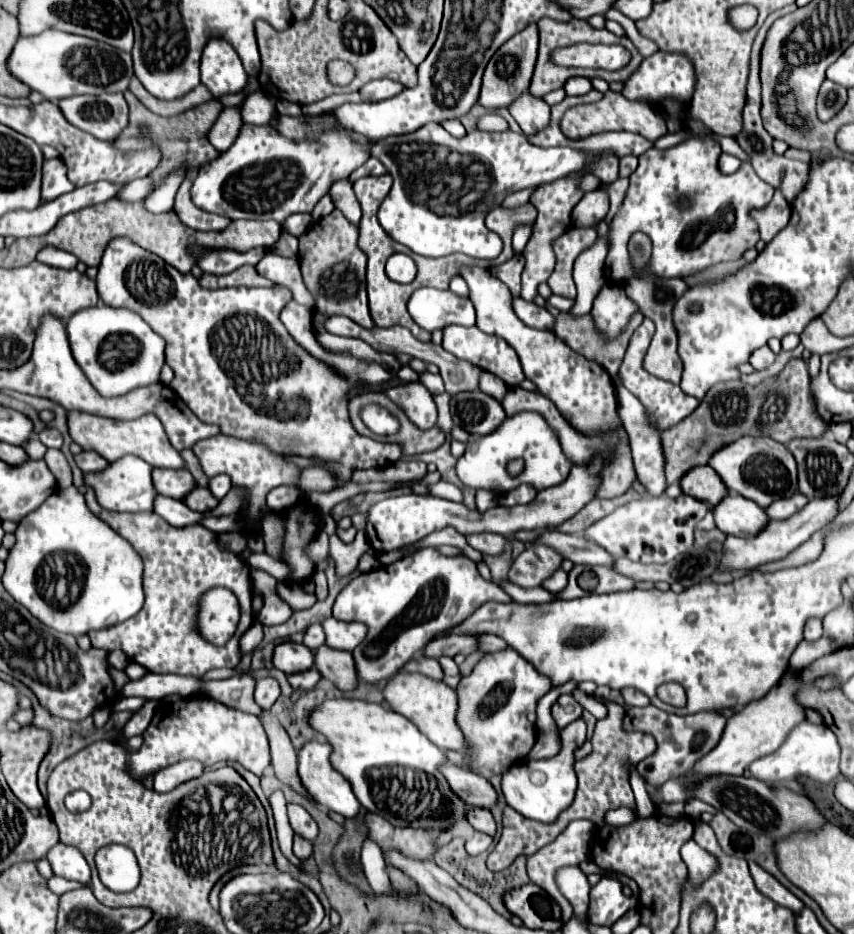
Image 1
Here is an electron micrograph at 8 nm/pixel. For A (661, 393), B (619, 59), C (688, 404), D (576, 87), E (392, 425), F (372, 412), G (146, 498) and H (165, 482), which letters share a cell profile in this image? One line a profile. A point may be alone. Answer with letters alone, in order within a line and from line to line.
A C
B
D
E F
G
H

